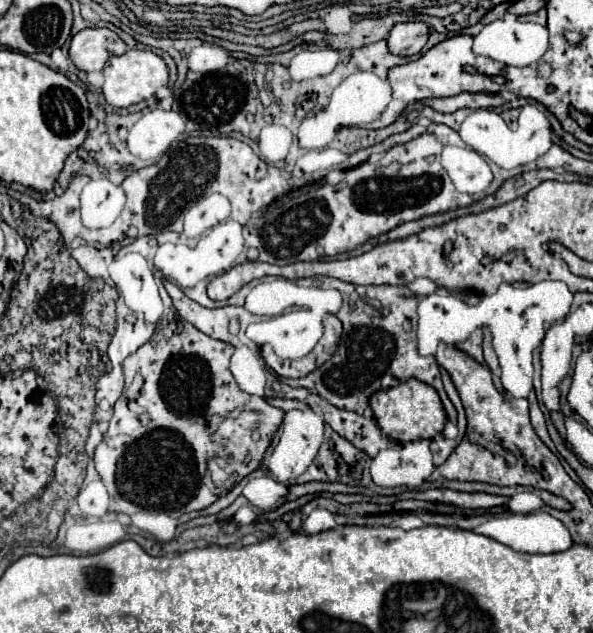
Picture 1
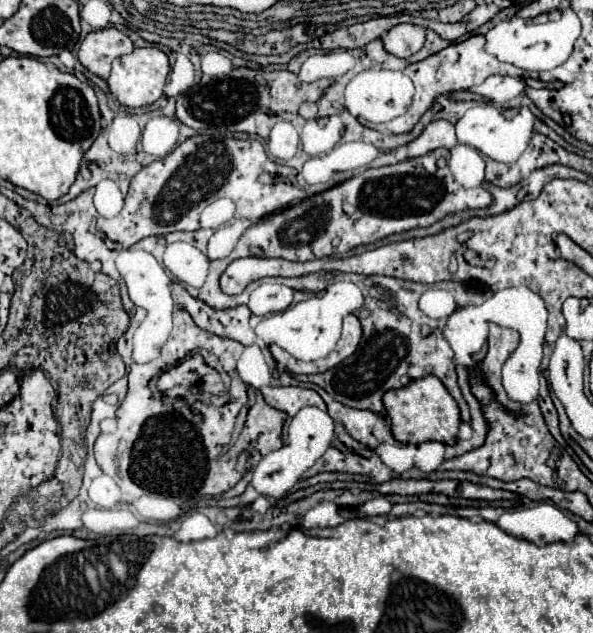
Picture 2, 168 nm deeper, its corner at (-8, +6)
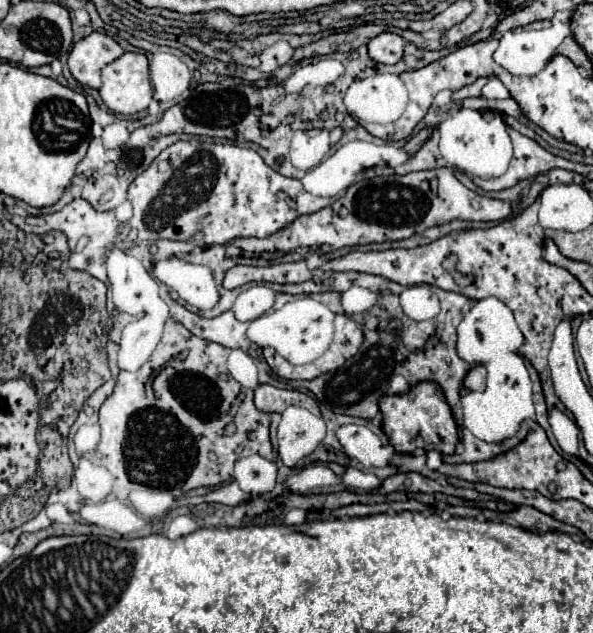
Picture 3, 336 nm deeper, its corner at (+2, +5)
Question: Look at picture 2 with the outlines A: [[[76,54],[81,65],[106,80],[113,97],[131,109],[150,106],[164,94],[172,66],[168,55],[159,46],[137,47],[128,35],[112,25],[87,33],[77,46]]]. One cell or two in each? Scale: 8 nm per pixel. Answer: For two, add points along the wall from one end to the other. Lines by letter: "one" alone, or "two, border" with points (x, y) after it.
A: two, border (135, 48), (126, 54), (118, 56), (111, 63), (107, 79)

